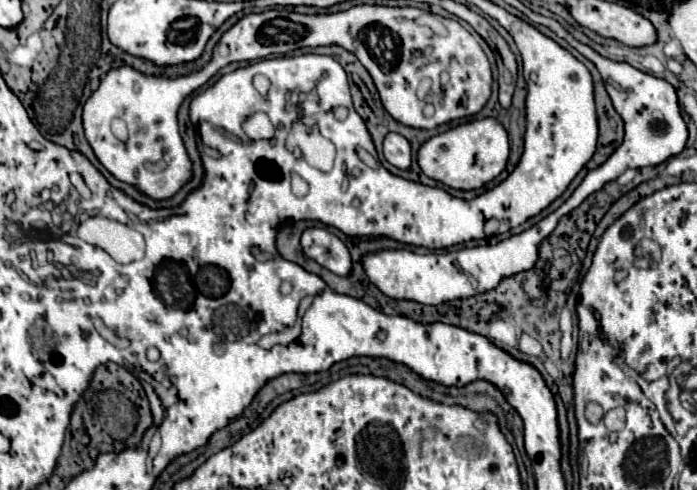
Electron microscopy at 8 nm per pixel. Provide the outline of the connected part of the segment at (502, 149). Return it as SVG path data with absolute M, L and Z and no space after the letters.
M479 119L457 125L445 133L427 139L417 151L417 163L427 177L447 183L453 189L479 189L495 179L507 163L509 141L507 131L497 119Z

